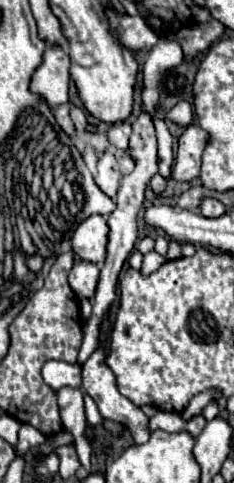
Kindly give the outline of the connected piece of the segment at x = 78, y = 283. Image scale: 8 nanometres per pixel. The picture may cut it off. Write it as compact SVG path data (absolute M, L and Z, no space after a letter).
M78 261L78 263L74 263L74 267L70 269L68 281L70 281L72 291L74 291L80 299L82 299L82 297L92 299L92 297L94 297L94 291L96 291L98 275L100 275L98 265L86 263L86 261Z

